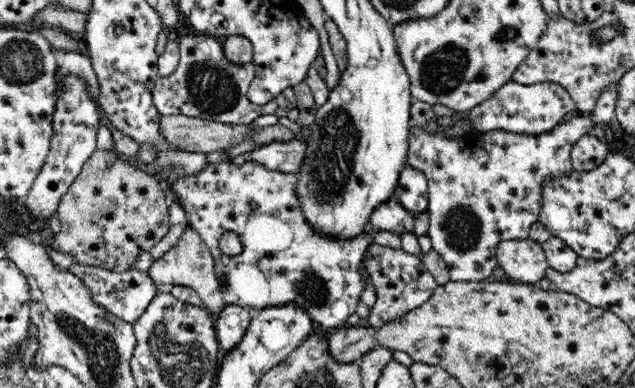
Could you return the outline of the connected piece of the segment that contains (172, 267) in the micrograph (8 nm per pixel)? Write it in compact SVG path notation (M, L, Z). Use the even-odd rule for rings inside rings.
M192 229L187 230L178 243L170 248L170 251L167 251L161 258L156 258L146 272L158 290L178 284L193 287L202 299L204 307L215 317L227 306L225 294L221 291L220 280L215 272L211 251L198 233Z

